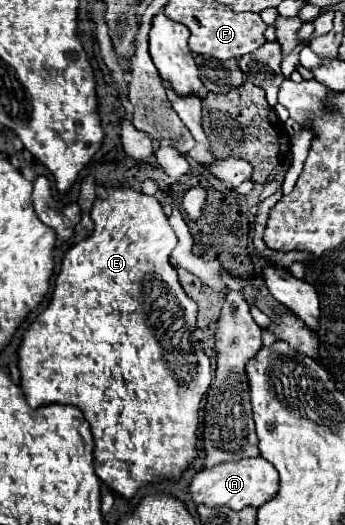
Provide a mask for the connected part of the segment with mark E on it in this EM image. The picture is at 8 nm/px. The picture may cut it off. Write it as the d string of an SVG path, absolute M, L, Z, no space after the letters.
M107 189L107 199L105 201L95 201L91 209L91 217L95 221L93 233L71 247L63 259L61 271L55 281L55 289L51 295L51 303L47 309L37 317L37 321L25 331L21 347L19 347L19 371L21 371L21 389L25 393L27 403L37 409L43 405L59 403L59 405L75 405L77 409L83 411L83 417L87 419L93 441L95 441L95 473L97 477L119 497L123 499L133 499L135 493L141 487L147 487L157 481L179 481L183 471L189 469L189 465L197 459L197 429L199 429L199 405L203 395L207 393L211 385L211 365L209 357L203 353L199 341L195 339L195 329L197 329L197 303L187 297L183 291L177 271L169 263L169 253L177 245L177 235L171 229L159 201L155 197L143 195L141 191L135 189Z

